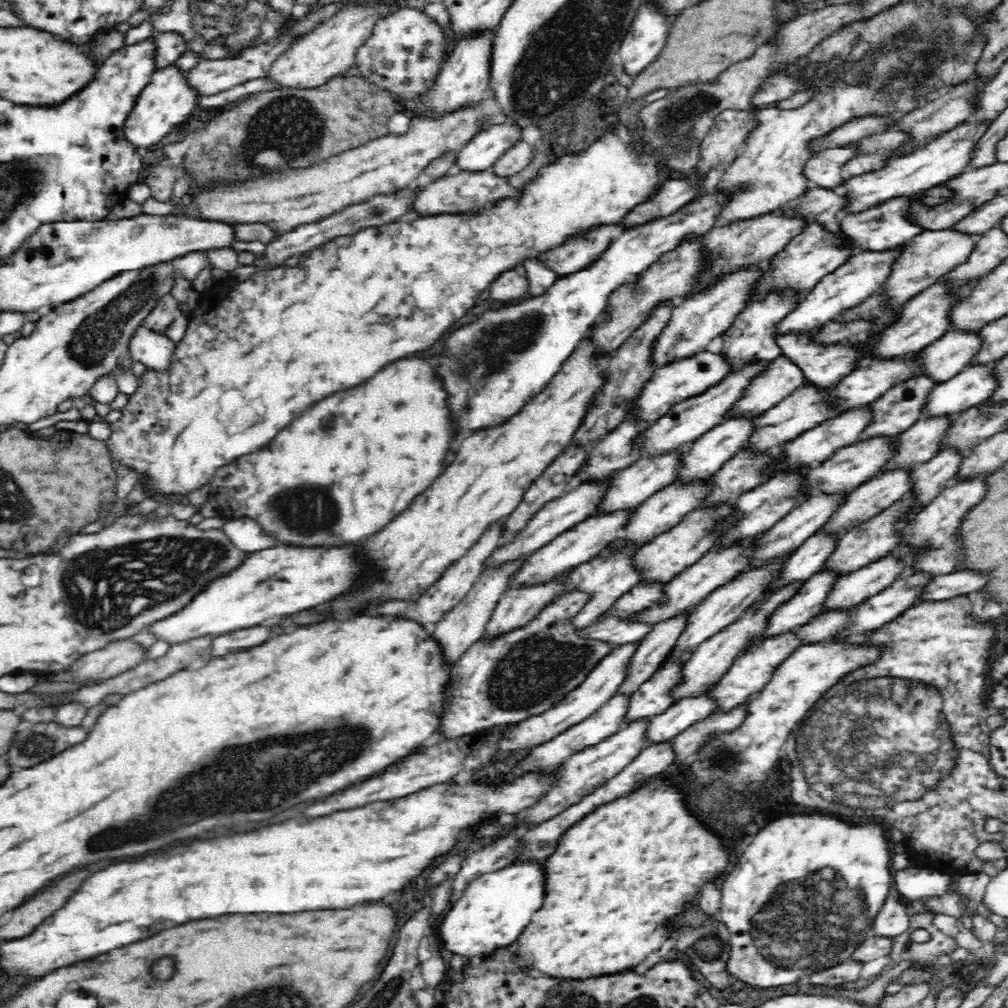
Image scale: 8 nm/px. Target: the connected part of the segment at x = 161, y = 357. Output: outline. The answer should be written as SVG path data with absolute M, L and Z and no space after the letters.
M140 324L131 334L127 354L147 368L165 369L174 348L176 344L166 335Z

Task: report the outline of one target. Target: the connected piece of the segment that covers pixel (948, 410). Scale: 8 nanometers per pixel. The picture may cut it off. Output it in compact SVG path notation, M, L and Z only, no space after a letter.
M968 365L962 372L950 377L950 380L932 387L921 406L920 418L950 417L982 404L995 387L989 369L988 365Z

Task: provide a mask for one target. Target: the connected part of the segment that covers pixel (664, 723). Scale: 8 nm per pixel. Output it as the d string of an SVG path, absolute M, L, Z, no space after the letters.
M704 695L676 700L665 712L648 718L643 742L646 745L669 742L679 732L696 721L704 720L712 714L713 703Z

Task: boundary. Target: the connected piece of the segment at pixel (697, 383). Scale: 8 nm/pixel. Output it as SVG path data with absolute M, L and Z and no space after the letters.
M702 352L692 358L684 358L666 366L657 367L639 393L629 402L625 412L626 418L639 424L641 428L646 428L660 416L664 416L677 402L704 392L706 388L716 384L728 374L730 372L727 362L720 354L710 352Z

